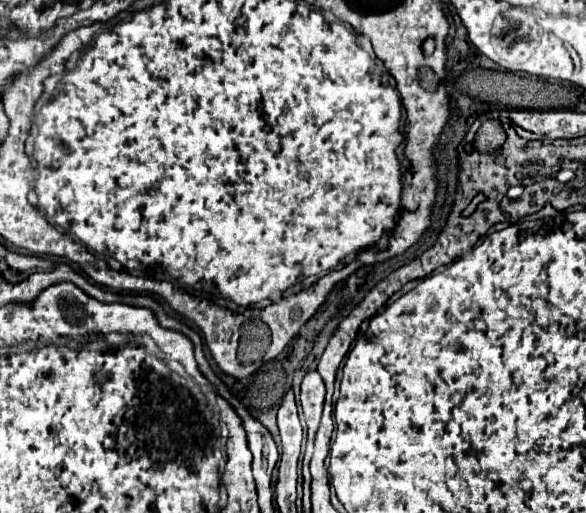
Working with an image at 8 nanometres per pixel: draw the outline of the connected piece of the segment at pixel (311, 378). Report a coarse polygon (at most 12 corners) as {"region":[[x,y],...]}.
{"region":[[316,370],[302,380],[300,402],[314,438],[324,406],[324,380]]}

